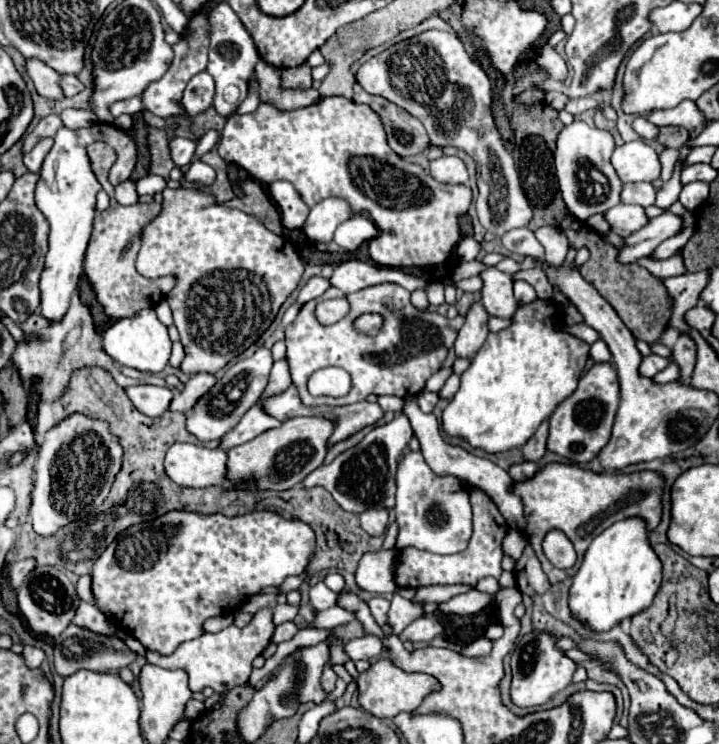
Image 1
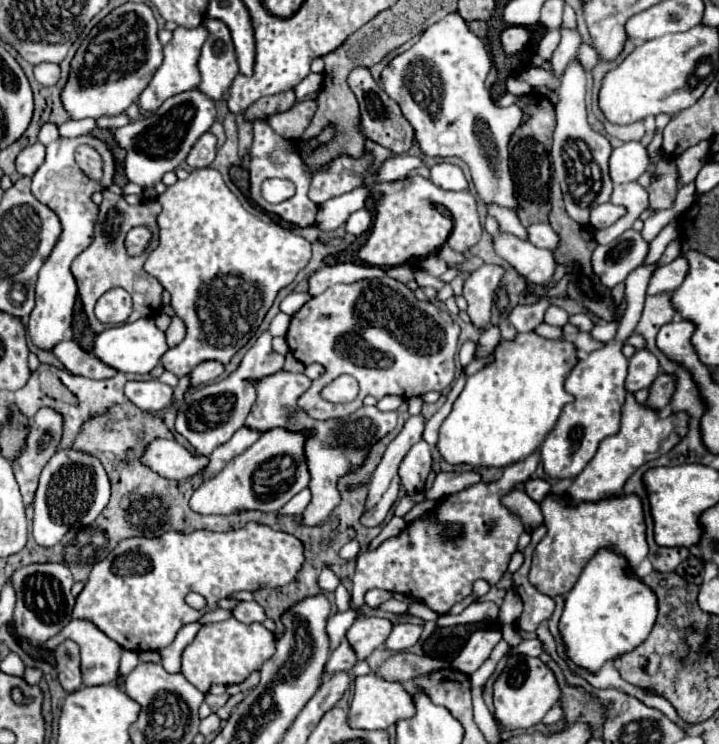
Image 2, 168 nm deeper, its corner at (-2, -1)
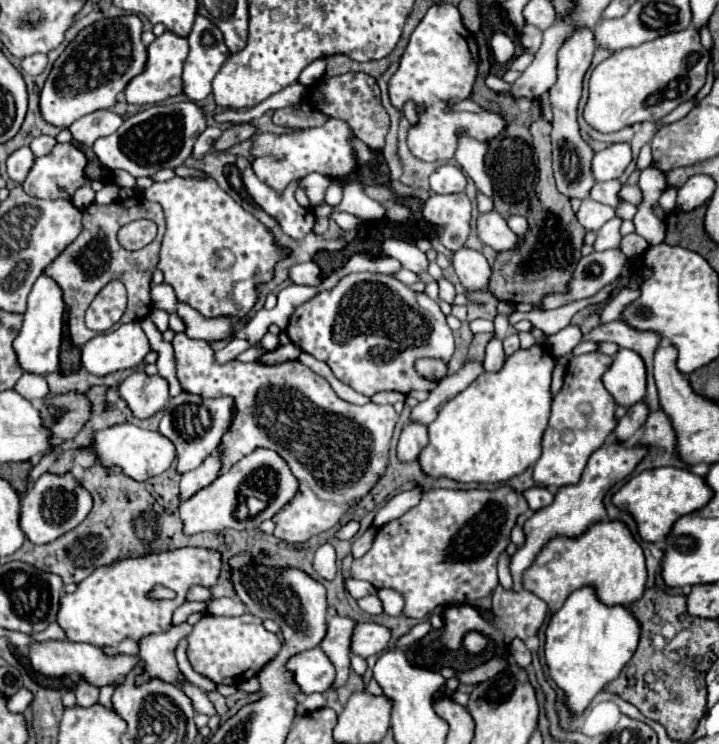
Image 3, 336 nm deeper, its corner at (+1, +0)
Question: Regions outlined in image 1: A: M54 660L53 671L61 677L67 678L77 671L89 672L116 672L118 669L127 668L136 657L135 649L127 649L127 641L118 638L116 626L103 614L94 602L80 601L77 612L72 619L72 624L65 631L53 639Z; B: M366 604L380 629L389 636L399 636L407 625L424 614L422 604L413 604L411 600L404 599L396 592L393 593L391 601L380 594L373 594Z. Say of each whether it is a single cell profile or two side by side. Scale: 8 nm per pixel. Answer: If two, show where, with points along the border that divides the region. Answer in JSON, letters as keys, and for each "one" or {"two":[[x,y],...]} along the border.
{"A":{"two":[[72,624],[74,623],[92,632],[117,637]]},"B":{"two":[[390,601],[385,620],[392,634]]}}

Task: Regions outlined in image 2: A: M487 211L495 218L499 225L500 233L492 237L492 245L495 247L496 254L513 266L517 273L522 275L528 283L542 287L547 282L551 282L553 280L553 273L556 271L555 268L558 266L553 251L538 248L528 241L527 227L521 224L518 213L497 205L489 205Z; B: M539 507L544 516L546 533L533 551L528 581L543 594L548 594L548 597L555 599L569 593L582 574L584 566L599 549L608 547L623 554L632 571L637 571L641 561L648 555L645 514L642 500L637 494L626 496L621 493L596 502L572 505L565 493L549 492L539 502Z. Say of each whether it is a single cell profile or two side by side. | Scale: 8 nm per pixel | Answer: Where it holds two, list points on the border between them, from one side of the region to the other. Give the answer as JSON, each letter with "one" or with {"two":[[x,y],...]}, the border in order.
{"A":{"two":[[500,233],[511,233],[521,240],[527,241]]},"B":"one"}

